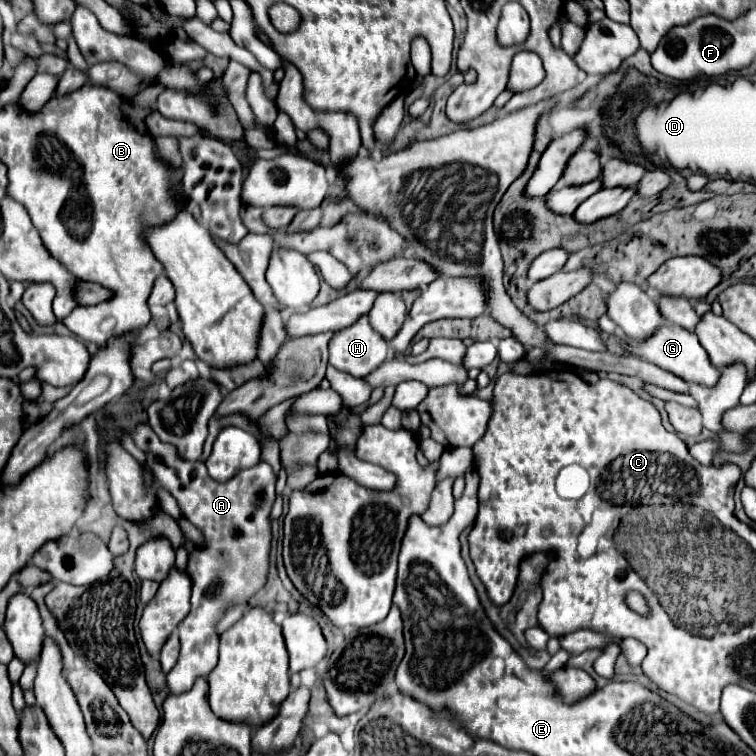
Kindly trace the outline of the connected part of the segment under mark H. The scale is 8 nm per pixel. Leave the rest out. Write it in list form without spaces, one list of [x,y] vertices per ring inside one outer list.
[[[363,315],[353,327],[341,329],[329,343],[329,363],[353,377],[367,377],[387,359],[387,341],[369,325]]]

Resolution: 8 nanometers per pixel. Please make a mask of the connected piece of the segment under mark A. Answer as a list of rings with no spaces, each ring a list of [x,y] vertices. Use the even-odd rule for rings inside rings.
[[[147,423],[137,425],[135,445],[145,451],[147,463],[155,479],[179,503],[183,515],[205,533],[205,547],[189,557],[187,573],[193,579],[191,611],[179,623],[181,655],[177,665],[167,673],[167,689],[171,695],[181,695],[193,687],[195,679],[207,677],[217,665],[217,633],[215,625],[233,603],[245,603],[265,583],[269,547],[271,547],[271,521],[269,513],[275,503],[275,475],[273,469],[261,461],[259,465],[239,471],[233,479],[217,483],[207,475],[201,461],[189,463],[177,455],[173,445],[161,443]]]

